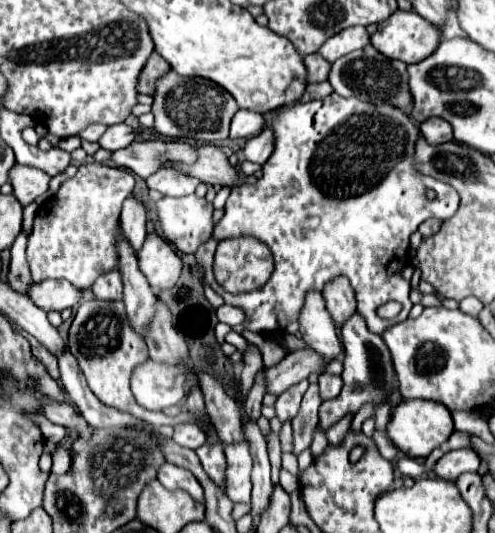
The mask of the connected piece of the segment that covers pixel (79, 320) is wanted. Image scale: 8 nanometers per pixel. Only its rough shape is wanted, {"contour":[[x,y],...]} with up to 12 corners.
{"contour":[[82,302],[70,352],[116,410],[154,428],[178,420],[138,406],[132,368],[148,360],[122,302]]}

